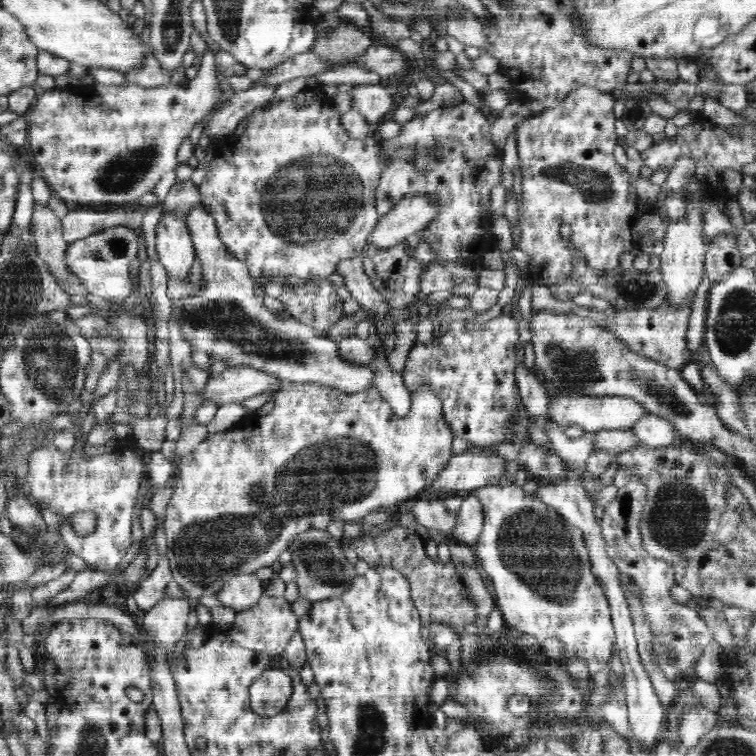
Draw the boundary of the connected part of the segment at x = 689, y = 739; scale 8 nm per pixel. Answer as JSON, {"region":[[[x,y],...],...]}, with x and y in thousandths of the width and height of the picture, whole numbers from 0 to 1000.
{"region":[[[907,937],[898,959],[899,985],[907,992],[918,989],[934,971],[950,960],[950,940],[942,942],[931,937]]]}

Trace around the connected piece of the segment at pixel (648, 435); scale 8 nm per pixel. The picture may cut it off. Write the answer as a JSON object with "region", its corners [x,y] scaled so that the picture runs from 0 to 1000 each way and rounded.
{"region":[[[857,546],[839,561],[835,570],[843,587],[873,593],[890,587],[896,569],[885,556]]]}

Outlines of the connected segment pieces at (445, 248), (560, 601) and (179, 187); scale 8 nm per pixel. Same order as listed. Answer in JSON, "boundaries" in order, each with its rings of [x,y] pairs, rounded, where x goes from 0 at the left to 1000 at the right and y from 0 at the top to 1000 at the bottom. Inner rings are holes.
{"boundaries":[[[[618,134],[569,146],[534,163],[525,180],[508,185],[508,200],[519,213],[499,246],[499,282],[504,287],[513,283],[537,257],[562,257],[581,272],[581,282],[562,299],[557,313],[577,335],[575,347],[620,344],[620,327],[643,317],[646,312],[639,310],[649,310],[648,257],[664,238],[664,200],[648,181],[648,160],[643,152]],[[566,197],[577,198],[579,217],[569,228],[550,225],[544,206]]],[[[685,640],[639,643],[624,649],[636,664],[642,683],[636,709],[628,718],[630,735],[635,735],[639,751],[656,778],[655,796],[667,812],[667,825],[708,844],[714,860],[722,847],[734,844],[743,849],[739,874],[746,877],[753,869],[766,868],[780,876],[779,886],[796,889],[794,884],[799,884],[804,870],[810,870],[815,840],[804,794],[799,791],[798,780],[788,772],[787,759],[780,753],[771,705],[730,671],[722,669],[710,655],[698,655]]],[[[253,238],[233,241],[226,246],[220,261],[213,266],[213,283],[229,279],[229,283],[247,284],[258,272],[266,270],[262,246]]]]}

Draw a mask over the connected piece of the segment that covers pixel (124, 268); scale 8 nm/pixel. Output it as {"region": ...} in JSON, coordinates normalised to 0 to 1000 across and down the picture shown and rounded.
{"region":[[[151,299],[151,302],[138,302],[135,307],[115,312],[108,317],[93,320],[87,333],[90,358],[111,374],[111,380],[114,380],[118,393],[120,393],[122,389],[130,389],[132,397],[136,398],[136,402],[142,402],[142,397],[148,397],[148,405],[149,399],[156,399],[156,397],[159,397],[159,399],[167,398],[172,393],[176,393],[176,377],[172,369],[172,349],[181,341],[183,313],[184,312],[177,307],[177,302]]]}

